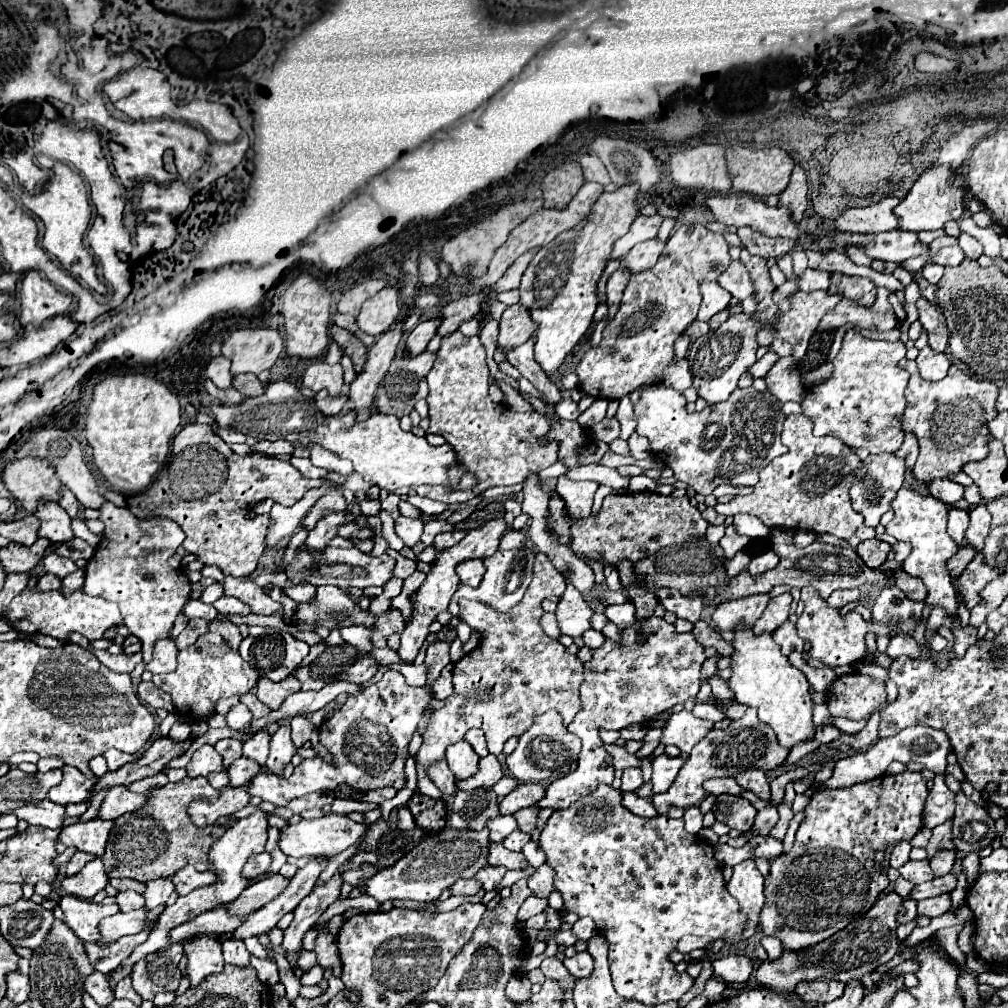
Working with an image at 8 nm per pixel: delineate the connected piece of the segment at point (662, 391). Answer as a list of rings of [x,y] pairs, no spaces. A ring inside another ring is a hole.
[[[655,384],[641,390],[639,402],[635,404],[635,420],[637,420],[637,432],[649,440],[655,458],[661,460],[665,466],[673,468],[675,480],[685,482],[697,494],[709,496],[719,484],[755,486],[761,468],[765,468],[773,458],[787,452],[787,448],[781,444],[781,432],[785,422],[785,414],[781,412],[781,406],[783,402],[779,402],[769,390],[757,392],[753,386],[749,386],[749,388],[733,390],[729,400],[725,402],[711,404],[701,412],[687,412],[685,398],[681,392],[673,388],[665,388],[663,384]],[[727,452],[731,452],[729,462],[725,458]]]

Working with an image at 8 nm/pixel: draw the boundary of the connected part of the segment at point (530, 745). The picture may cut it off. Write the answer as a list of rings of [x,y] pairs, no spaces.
[[[549,710],[537,716],[529,730],[519,736],[519,744],[511,756],[507,756],[507,768],[511,770],[513,778],[519,782],[543,782],[543,780],[557,780],[569,774],[571,764],[577,760],[581,750],[579,738],[567,732],[561,716],[555,710]]]

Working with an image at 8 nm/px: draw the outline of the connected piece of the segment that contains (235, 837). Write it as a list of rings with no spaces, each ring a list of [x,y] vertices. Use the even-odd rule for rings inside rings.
[[[255,810],[251,816],[247,816],[247,818],[243,818],[243,820],[237,820],[237,822],[223,834],[223,838],[219,838],[219,840],[213,844],[213,848],[211,848],[211,852],[209,852],[209,860],[211,860],[211,864],[213,864],[211,870],[217,870],[219,882],[213,884],[213,886],[207,886],[207,888],[199,888],[199,890],[195,890],[195,892],[189,892],[189,894],[185,894],[185,896],[179,896],[173,906],[167,906],[165,912],[159,916],[155,928],[151,930],[149,938],[147,938],[139,948],[135,948],[135,950],[129,954],[129,958],[125,958],[125,960],[115,968],[115,972],[113,972],[111,978],[109,978],[111,990],[113,990],[113,986],[115,986],[119,980],[123,980],[125,976],[131,974],[133,966],[135,966],[141,958],[145,958],[147,954],[153,954],[153,952],[159,952],[159,950],[167,948],[167,946],[171,944],[169,932],[171,932],[175,926],[181,926],[183,922],[189,922],[189,920],[197,918],[197,916],[203,914],[203,912],[209,912],[209,910],[213,910],[213,908],[217,908],[217,906],[221,906],[221,904],[227,904],[227,902],[235,900],[235,898],[247,888],[247,880],[241,876],[241,868],[243,868],[243,864],[247,862],[247,858],[249,858],[251,854],[261,854],[261,852],[265,852],[267,828],[269,828],[267,814],[265,814],[263,810]]]

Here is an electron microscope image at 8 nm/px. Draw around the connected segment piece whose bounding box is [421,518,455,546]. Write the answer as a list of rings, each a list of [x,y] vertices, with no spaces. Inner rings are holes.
[[[433,518],[433,520],[427,520],[427,522],[425,522],[425,530],[423,530],[423,538],[421,538],[421,540],[425,542],[425,546],[431,546],[431,544],[433,544],[433,538],[435,538],[437,534],[451,532],[454,529],[454,526],[445,520]]]

